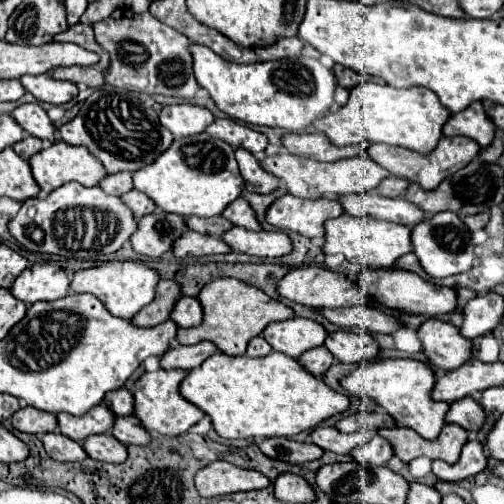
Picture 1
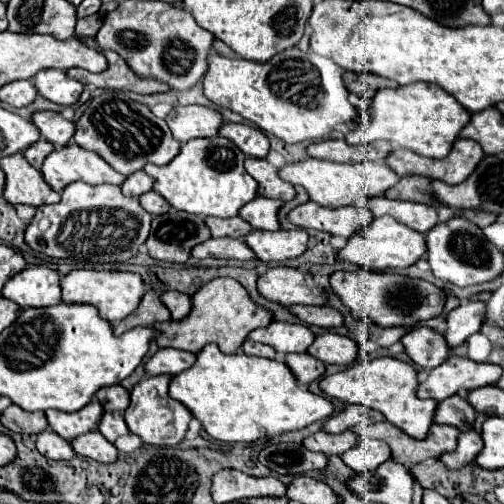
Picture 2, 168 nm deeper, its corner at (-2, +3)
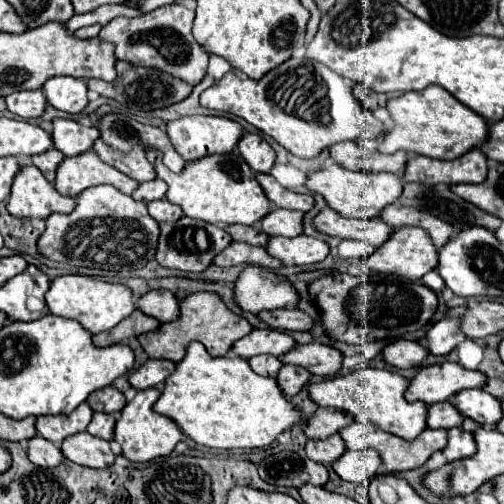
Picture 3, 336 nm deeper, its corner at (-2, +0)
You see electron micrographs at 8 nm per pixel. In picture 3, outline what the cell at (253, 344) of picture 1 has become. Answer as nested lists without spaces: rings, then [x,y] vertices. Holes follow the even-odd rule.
[[[269,354],[253,356],[253,358],[249,360],[249,364],[251,364],[251,368],[253,368],[257,374],[271,376],[271,378],[275,378],[275,376],[277,376],[277,372],[279,372],[279,368],[283,366],[283,364],[281,364],[281,360],[279,360],[277,356],[269,356]]]

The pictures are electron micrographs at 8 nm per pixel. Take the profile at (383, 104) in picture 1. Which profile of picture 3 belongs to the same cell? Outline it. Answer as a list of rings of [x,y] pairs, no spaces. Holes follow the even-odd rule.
[[[427,86],[425,92],[405,92],[399,98],[387,102],[387,110],[395,126],[379,140],[379,152],[391,154],[405,150],[409,154],[421,154],[437,160],[453,160],[471,148],[483,144],[487,138],[487,120],[467,110],[455,96],[441,86]]]

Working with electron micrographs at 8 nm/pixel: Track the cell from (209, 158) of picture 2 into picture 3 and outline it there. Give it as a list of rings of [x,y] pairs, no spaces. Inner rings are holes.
[[[237,148],[227,154],[209,154],[197,160],[189,160],[179,174],[173,174],[159,160],[155,160],[153,164],[155,164],[157,178],[165,180],[169,186],[167,200],[181,206],[183,214],[189,218],[197,218],[197,220],[221,224],[221,226],[225,224],[251,226],[271,210],[271,204],[263,188],[255,180],[247,162],[239,156]]]

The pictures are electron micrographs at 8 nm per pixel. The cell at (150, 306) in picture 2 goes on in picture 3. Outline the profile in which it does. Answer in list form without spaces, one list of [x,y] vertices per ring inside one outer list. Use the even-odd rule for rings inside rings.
[[[135,310],[127,320],[123,320],[119,326],[115,326],[113,330],[109,332],[103,332],[103,334],[97,334],[93,336],[97,346],[109,346],[109,344],[117,344],[117,342],[123,342],[123,340],[129,340],[131,336],[139,336],[143,332],[151,332],[155,328],[159,328],[161,322],[143,314],[141,310]]]

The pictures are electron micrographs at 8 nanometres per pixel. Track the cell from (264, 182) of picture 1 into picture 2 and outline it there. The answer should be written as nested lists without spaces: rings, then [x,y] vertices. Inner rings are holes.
[[[249,157],[245,161],[245,169],[253,179],[257,179],[261,197],[271,197],[271,199],[281,199],[281,201],[291,201],[295,197],[295,187],[283,181],[277,175],[277,169],[265,159]]]

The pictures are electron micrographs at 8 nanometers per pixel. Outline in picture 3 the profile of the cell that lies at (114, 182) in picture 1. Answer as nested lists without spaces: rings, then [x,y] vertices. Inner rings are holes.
[[[153,178],[149,182],[143,182],[137,186],[137,190],[131,194],[133,200],[141,200],[141,202],[151,202],[151,200],[161,200],[165,198],[167,192],[167,184],[159,178]]]

